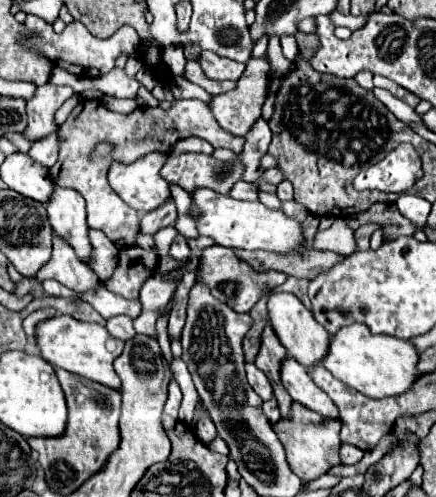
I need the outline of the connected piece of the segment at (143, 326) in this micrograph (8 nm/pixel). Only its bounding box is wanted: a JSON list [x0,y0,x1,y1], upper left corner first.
[133,272,175,338]

